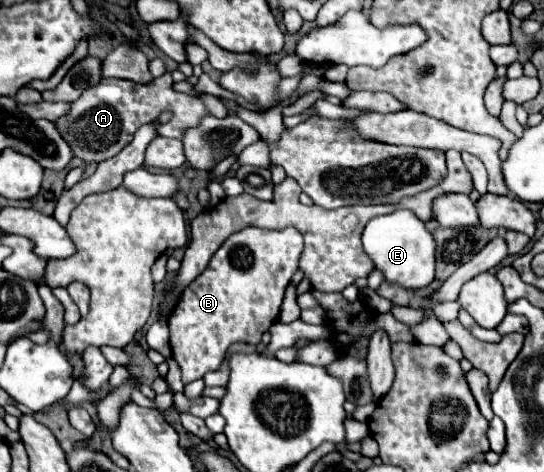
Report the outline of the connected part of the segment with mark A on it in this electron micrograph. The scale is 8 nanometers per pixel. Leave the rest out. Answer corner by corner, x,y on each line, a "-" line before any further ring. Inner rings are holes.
166,72
161,77
153,78
149,84
137,84
121,78
102,78
95,88
87,88
87,92
83,92
83,96
71,104
67,116
55,120
55,126
77,158
83,162
103,162
119,154
127,142
133,140
135,130
143,124
155,124
159,136
183,140
185,130
197,128
203,116
209,116
203,100
199,100
199,96
173,92
172,76
-
161,112
171,112
171,120
159,124

